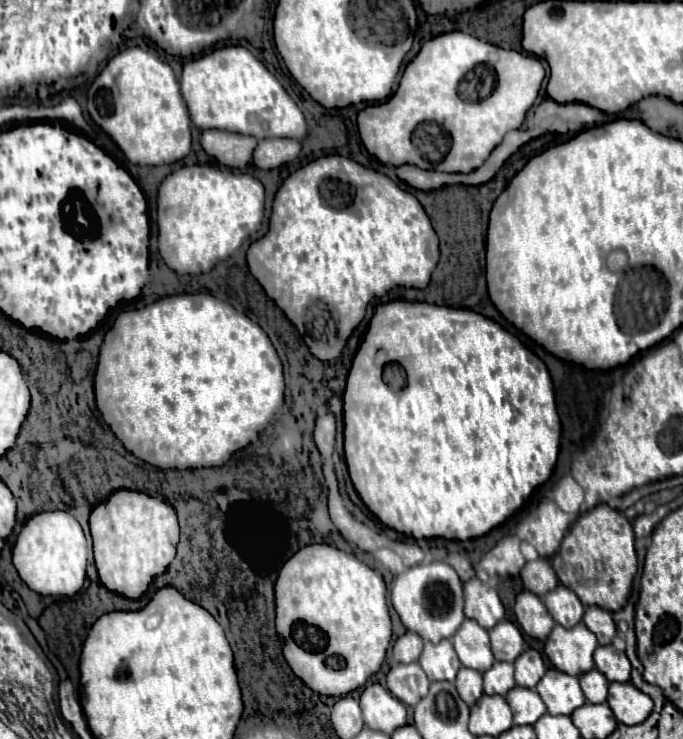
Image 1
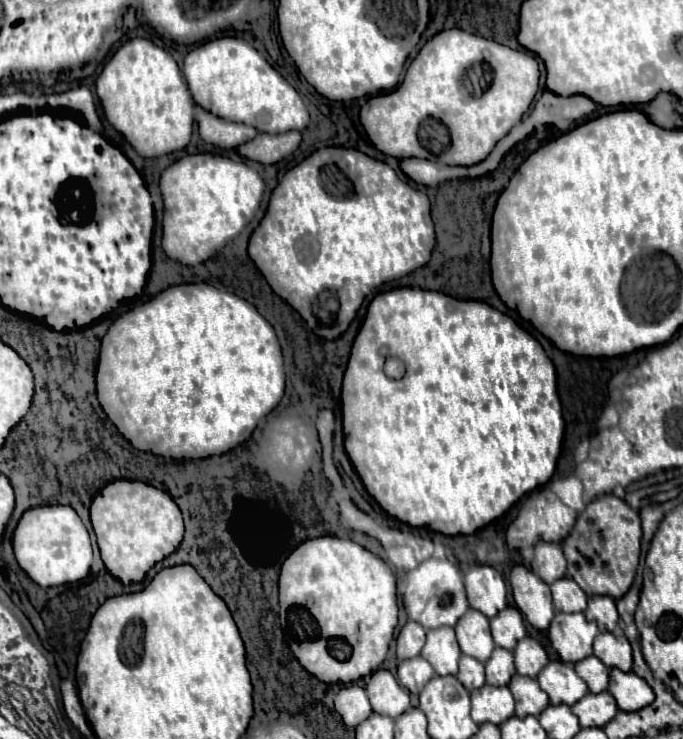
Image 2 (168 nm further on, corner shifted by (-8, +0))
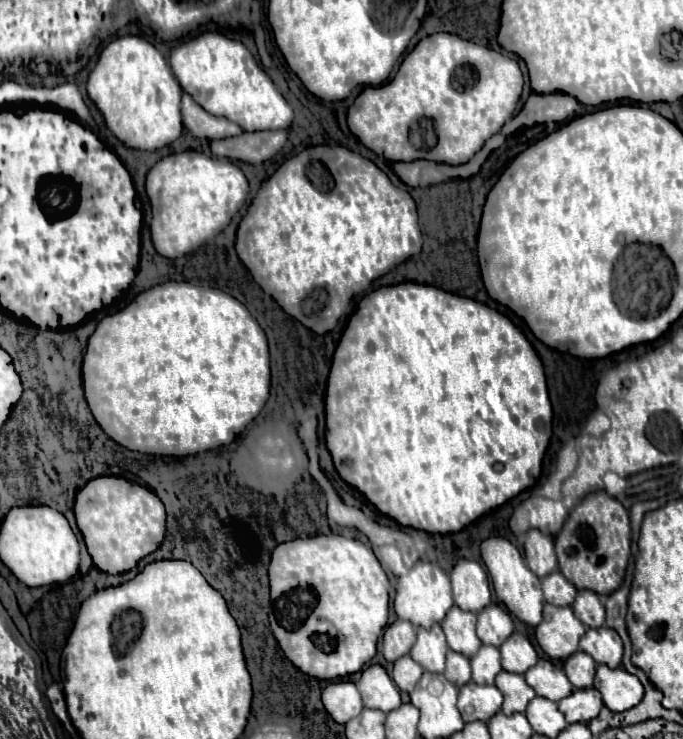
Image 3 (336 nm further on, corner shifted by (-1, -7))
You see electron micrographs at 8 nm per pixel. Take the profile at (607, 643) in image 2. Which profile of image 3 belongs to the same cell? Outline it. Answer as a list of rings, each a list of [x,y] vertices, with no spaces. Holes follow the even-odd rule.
[[[587,629],[579,641],[579,649],[589,653],[597,663],[605,663],[611,669],[621,665],[623,641],[615,629]]]

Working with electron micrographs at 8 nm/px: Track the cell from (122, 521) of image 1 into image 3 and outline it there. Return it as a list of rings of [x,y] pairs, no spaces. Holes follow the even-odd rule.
[[[95,477],[89,481],[85,489],[77,491],[73,511],[95,567],[111,575],[133,569],[165,539],[165,507],[159,497],[147,487],[121,477]]]

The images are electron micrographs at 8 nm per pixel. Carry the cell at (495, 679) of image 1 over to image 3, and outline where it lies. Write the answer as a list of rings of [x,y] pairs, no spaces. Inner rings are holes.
[[[481,645],[481,649],[469,659],[471,679],[479,685],[493,685],[495,675],[501,671],[501,653],[493,645]]]

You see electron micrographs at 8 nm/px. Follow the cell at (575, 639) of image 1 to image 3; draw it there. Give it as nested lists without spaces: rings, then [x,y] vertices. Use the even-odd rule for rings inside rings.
[[[545,603],[543,621],[535,627],[535,637],[541,649],[551,659],[567,659],[579,649],[579,639],[585,635],[585,625],[577,621],[571,607],[555,607]]]

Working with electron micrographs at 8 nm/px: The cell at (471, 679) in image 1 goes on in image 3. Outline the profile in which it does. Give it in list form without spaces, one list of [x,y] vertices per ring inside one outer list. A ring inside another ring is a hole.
[[[447,651],[447,663],[443,673],[455,687],[463,687],[467,681],[471,681],[471,665],[469,659],[457,651]]]

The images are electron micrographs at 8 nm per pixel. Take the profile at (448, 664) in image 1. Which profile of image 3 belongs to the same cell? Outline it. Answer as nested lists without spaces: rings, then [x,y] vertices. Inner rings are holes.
[[[433,625],[431,629],[419,627],[417,641],[411,649],[411,657],[431,673],[443,673],[445,669],[445,653],[447,653],[447,641],[443,635],[441,625]]]

